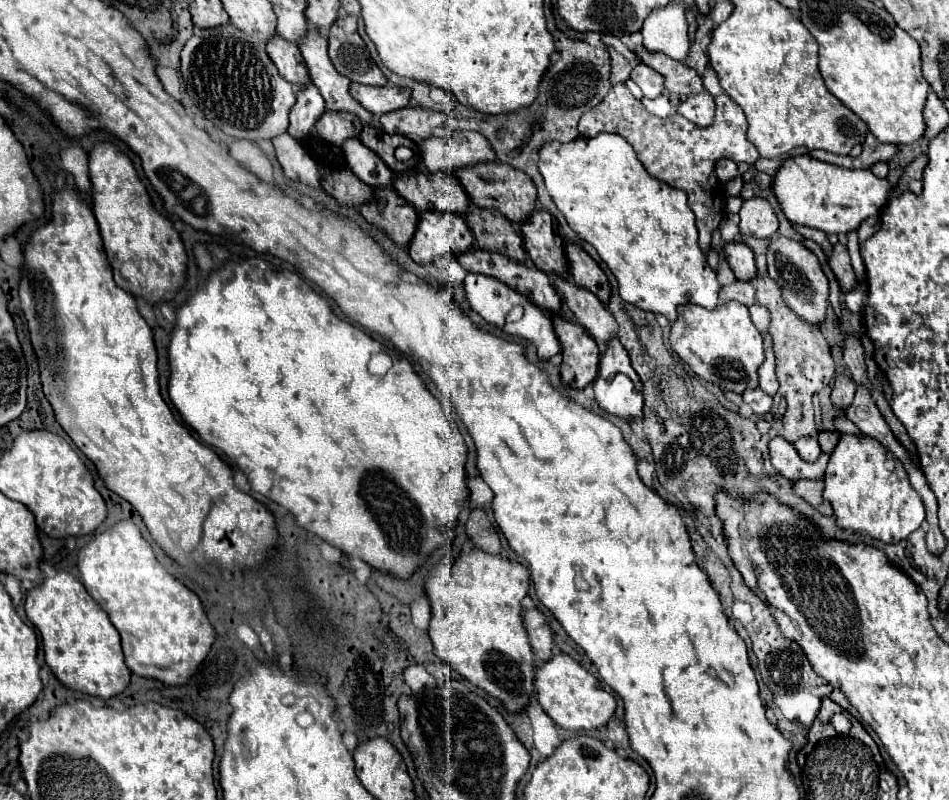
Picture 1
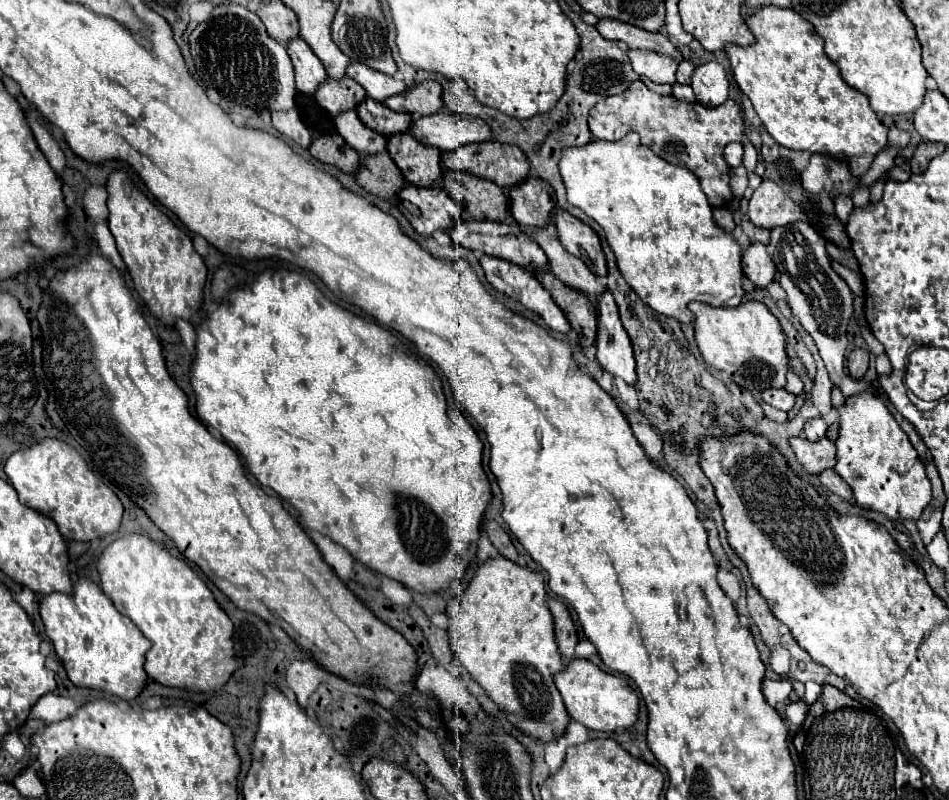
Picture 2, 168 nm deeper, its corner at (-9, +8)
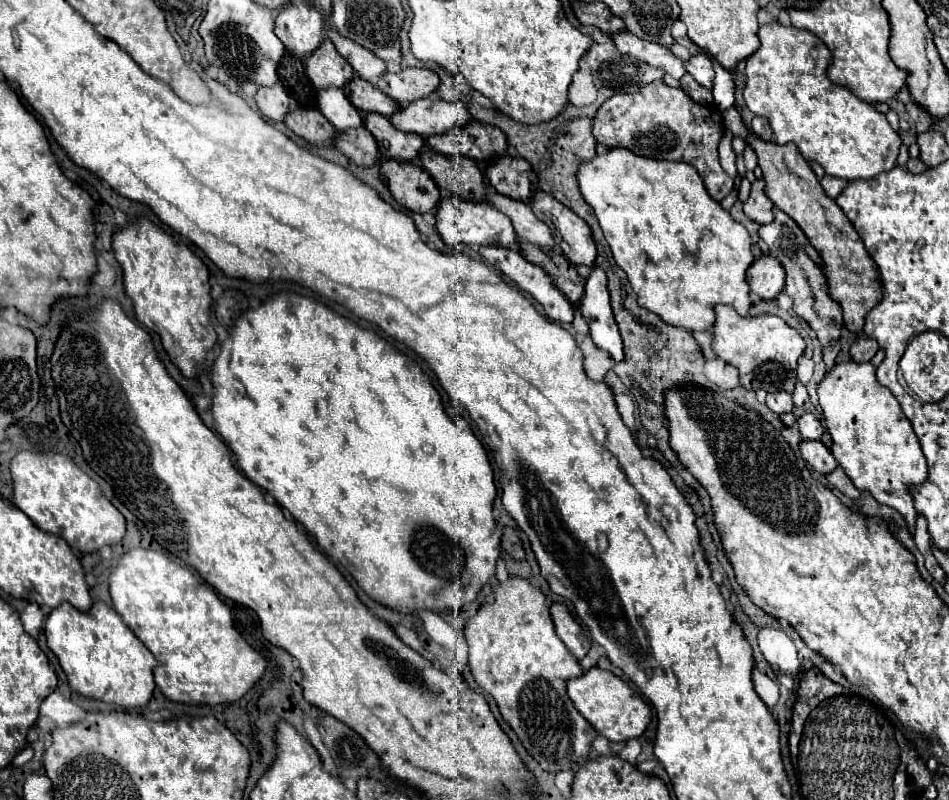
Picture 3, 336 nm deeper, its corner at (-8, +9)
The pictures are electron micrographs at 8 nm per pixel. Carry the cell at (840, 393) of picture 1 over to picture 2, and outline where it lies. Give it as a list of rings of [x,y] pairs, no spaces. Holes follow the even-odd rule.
[[[853,349],[847,357],[847,367],[849,367],[849,373],[853,379],[861,379],[867,371],[867,365],[869,365],[869,357],[867,357],[867,351],[865,349]]]

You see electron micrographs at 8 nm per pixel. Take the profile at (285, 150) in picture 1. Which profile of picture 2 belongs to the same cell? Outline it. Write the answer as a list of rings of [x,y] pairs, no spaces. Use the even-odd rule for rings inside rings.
[[[289,109],[289,111],[273,111],[271,113],[271,123],[273,123],[273,127],[277,131],[281,131],[283,135],[287,135],[289,139],[293,139],[295,143],[299,143],[301,147],[309,147],[311,133],[301,123],[299,113],[295,109]]]

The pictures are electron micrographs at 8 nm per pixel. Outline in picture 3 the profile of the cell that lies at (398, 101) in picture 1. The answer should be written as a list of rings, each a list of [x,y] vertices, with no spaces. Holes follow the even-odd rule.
[[[330,28],[330,40],[334,42],[336,50],[348,60],[348,64],[354,68],[354,72],[364,78],[370,84],[376,84],[382,74],[386,74],[386,62],[382,62],[378,56],[374,56],[370,50],[350,42],[348,38],[340,36],[334,28]]]

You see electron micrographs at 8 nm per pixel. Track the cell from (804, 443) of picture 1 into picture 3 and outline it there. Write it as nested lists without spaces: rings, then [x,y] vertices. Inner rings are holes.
[[[804,414],[800,416],[798,420],[798,428],[800,428],[800,436],[804,440],[820,440],[824,428],[822,428],[822,422],[814,416],[814,414]]]

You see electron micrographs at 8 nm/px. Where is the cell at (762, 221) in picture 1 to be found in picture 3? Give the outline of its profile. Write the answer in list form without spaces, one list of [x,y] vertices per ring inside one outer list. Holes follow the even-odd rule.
[[[756,180],[752,184],[752,190],[750,190],[750,198],[748,202],[744,204],[744,214],[758,222],[758,224],[770,224],[774,220],[774,204],[766,198],[764,194],[764,180]]]

